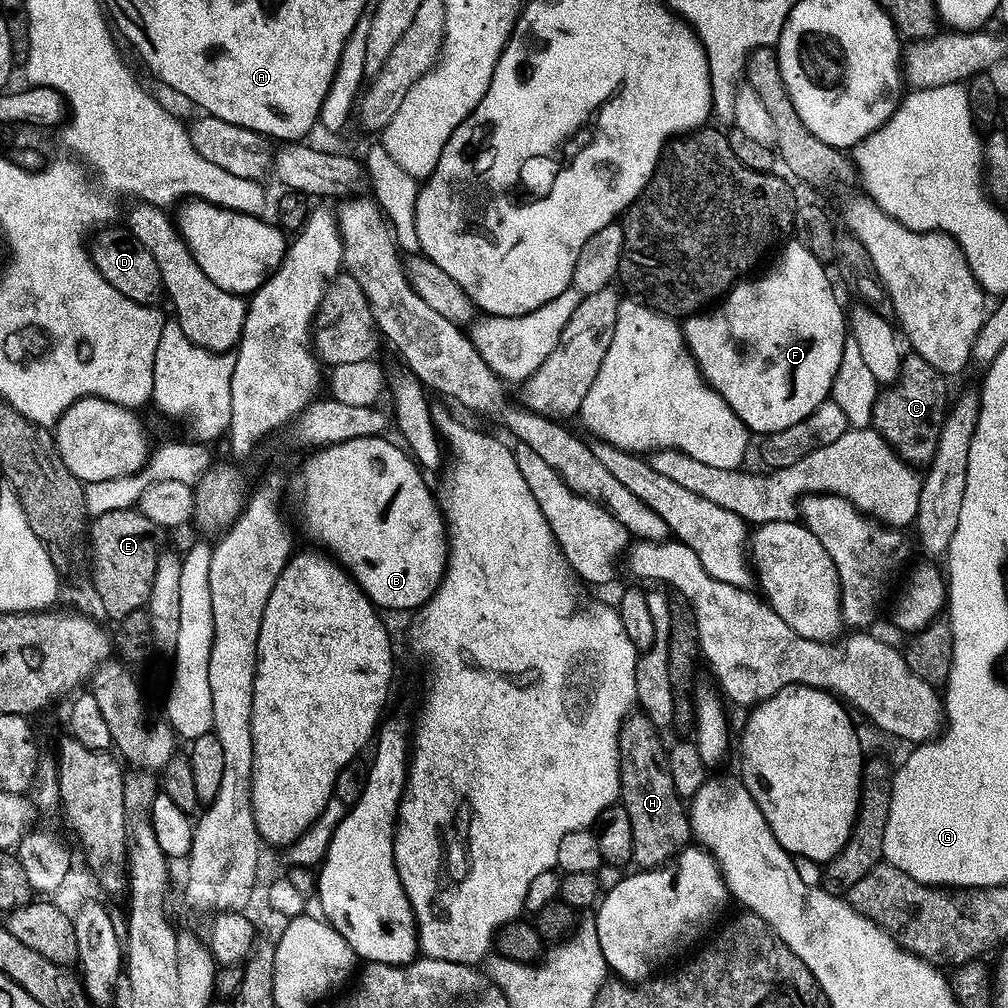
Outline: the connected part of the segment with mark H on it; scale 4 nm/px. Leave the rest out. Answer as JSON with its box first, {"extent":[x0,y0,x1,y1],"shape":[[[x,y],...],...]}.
{"extent":[619,715,692,869],"shape":[[[629,715],[620,728],[620,799],[619,803],[630,814],[630,834],[634,834],[634,850],[631,863],[637,869],[663,868],[675,857],[676,853],[689,843],[692,836],[692,822],[685,801],[674,790],[674,778],[670,778],[668,748],[656,737],[657,725],[649,716]]]}

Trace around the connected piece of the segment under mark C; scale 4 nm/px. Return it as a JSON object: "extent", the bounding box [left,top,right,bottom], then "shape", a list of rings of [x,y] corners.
{"extent":[871,355,950,466],"shape":[[[905,355],[900,364],[900,376],[895,384],[887,385],[877,395],[872,411],[871,427],[889,444],[895,453],[911,466],[927,466],[935,453],[936,443],[943,428],[944,417],[950,407],[945,373],[938,371],[926,358]]]}

